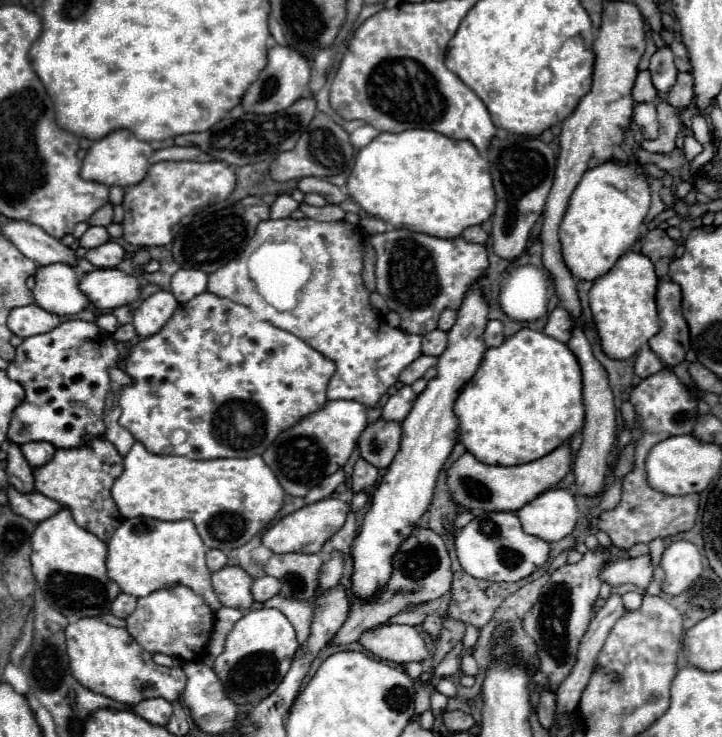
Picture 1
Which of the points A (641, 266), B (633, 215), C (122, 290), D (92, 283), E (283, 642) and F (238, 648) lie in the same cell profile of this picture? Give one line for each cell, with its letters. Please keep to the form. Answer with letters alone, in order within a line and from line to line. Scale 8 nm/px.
A
B
C D
E F

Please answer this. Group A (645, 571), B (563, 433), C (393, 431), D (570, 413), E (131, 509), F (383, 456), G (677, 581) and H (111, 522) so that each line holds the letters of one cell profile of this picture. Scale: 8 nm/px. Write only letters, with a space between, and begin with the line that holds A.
A
B D
C F
E
G
H

